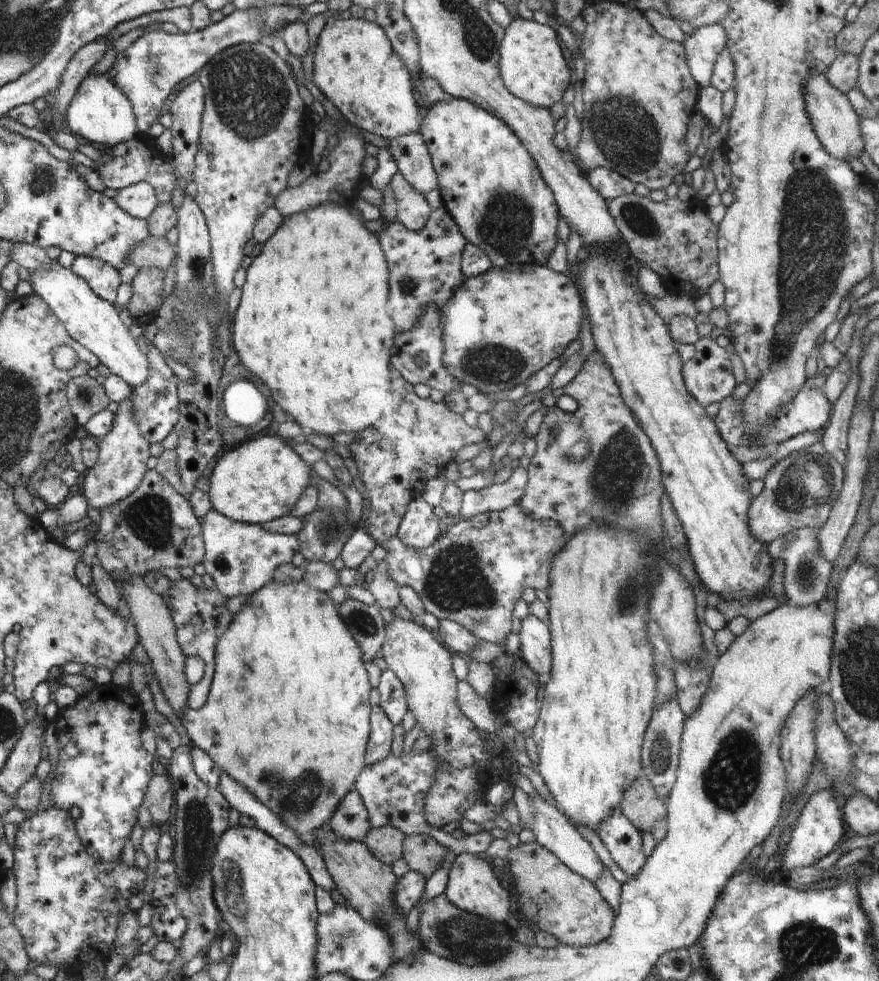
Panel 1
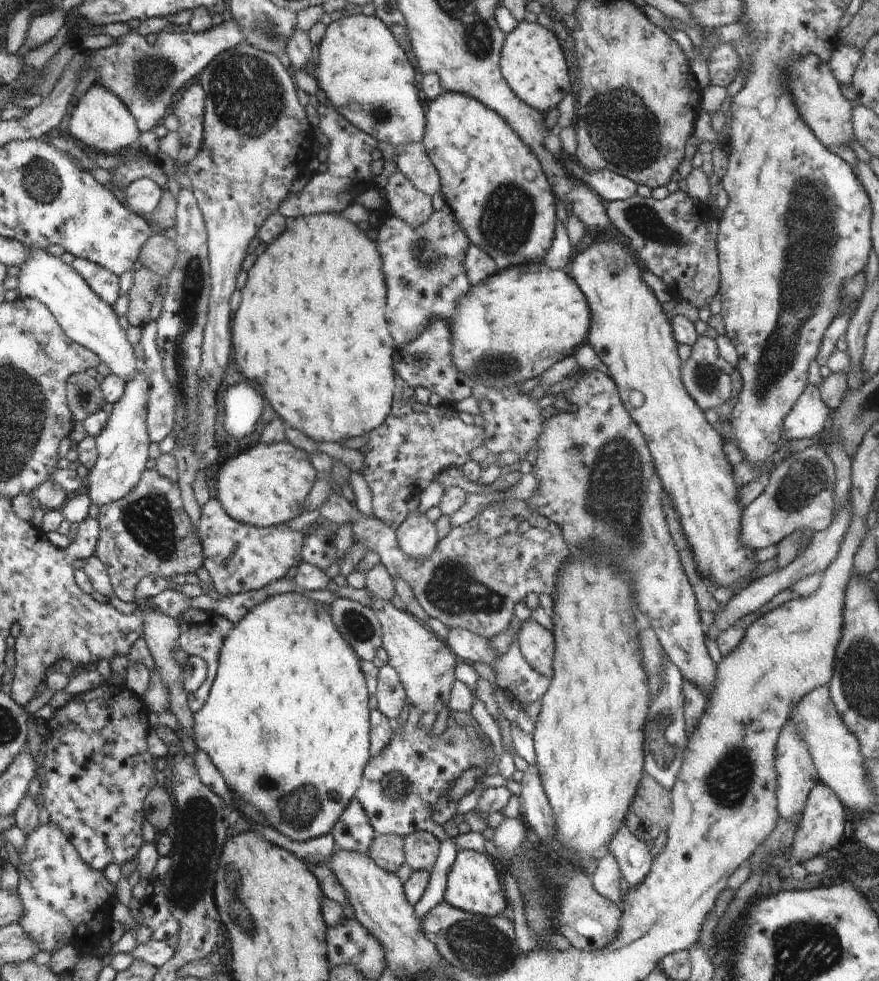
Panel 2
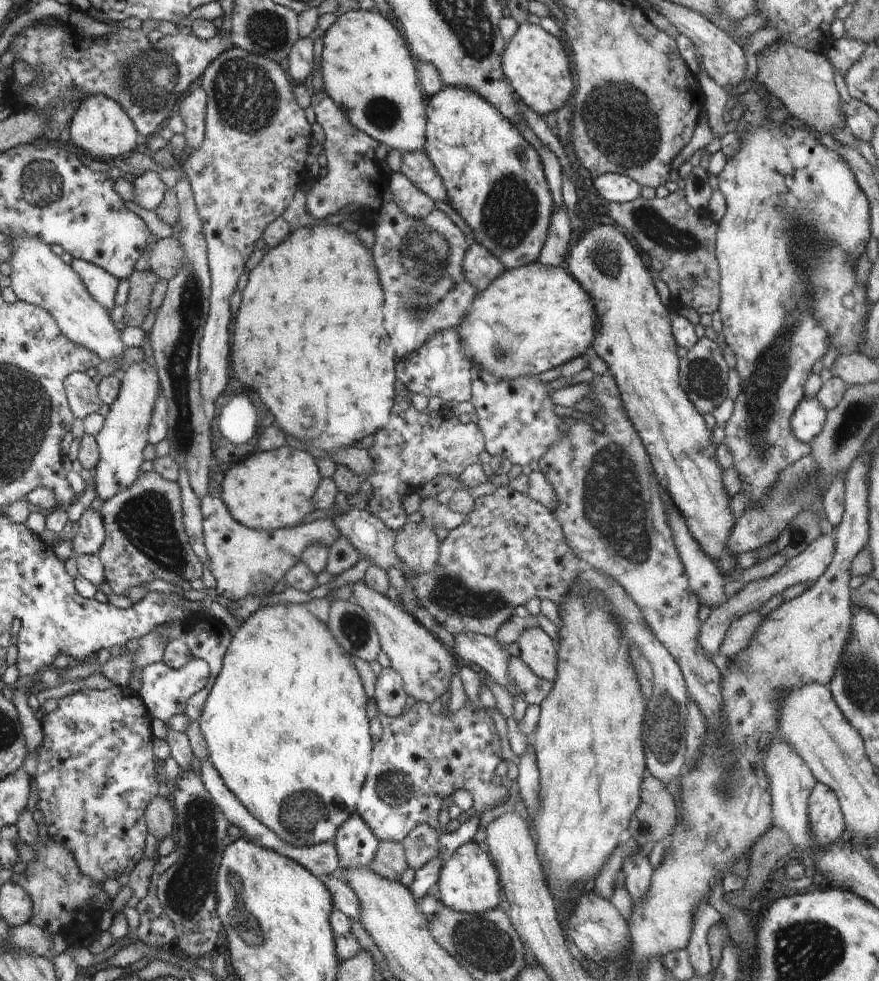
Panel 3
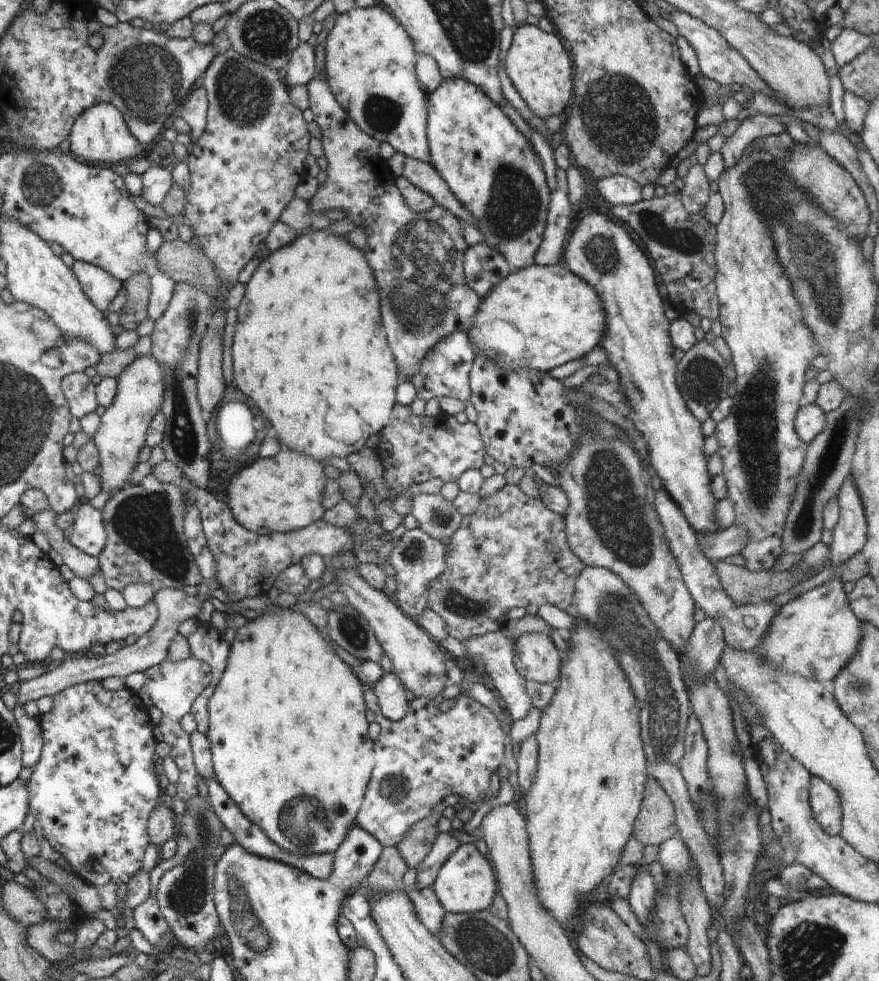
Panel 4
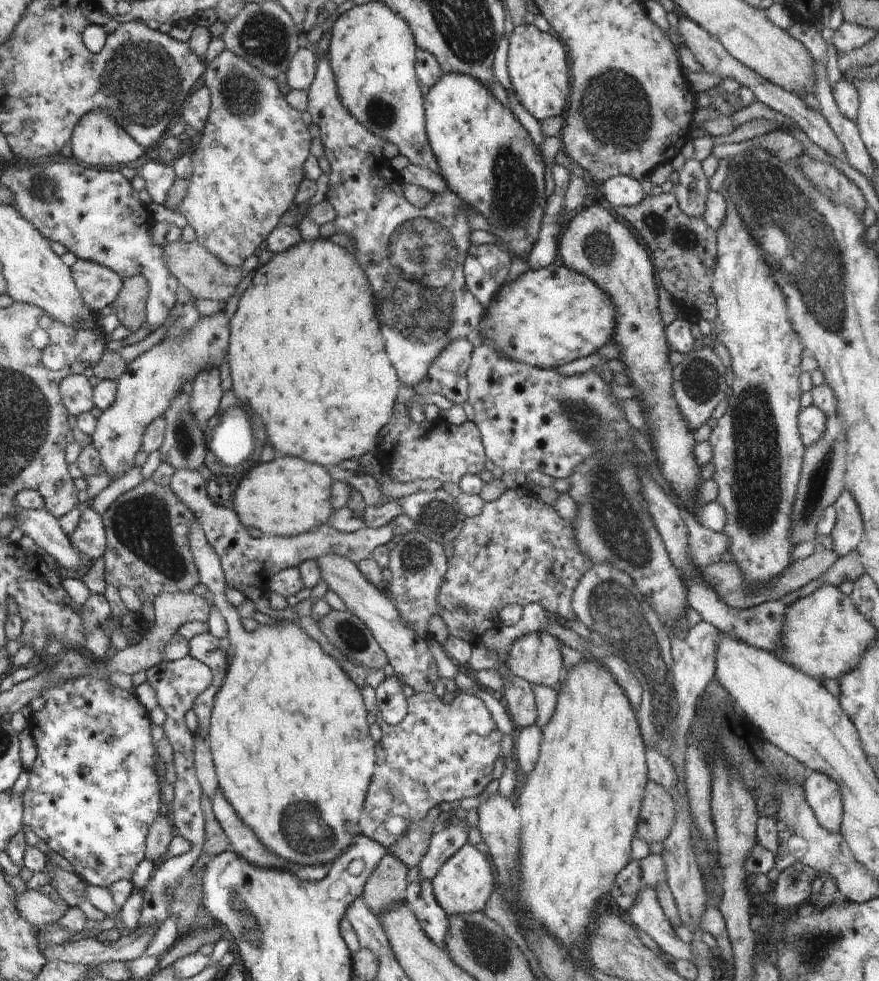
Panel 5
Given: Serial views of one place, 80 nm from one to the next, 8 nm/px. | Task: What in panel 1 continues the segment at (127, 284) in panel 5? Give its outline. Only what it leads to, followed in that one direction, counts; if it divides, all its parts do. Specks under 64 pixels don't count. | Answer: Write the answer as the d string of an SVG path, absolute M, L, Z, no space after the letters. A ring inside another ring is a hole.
M161 268L138 269L131 283L132 296L127 304L134 323L145 327L155 322L163 300L164 276Z

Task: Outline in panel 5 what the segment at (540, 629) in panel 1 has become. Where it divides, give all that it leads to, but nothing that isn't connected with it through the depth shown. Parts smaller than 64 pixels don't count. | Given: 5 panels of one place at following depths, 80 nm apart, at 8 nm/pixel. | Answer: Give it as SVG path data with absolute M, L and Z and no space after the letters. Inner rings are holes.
M545 631L526 634L510 646L506 666L531 686L557 688L564 674L560 642Z

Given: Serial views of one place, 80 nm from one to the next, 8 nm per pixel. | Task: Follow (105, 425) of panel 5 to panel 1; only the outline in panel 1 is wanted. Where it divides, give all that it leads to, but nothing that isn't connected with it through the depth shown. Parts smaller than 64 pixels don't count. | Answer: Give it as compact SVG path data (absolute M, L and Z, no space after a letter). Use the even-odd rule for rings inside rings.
M130 398L120 403L119 409L113 416L111 431L97 441L99 455L96 464L84 474L82 494L90 508L101 511L111 504L128 498L140 486L147 471L146 461L150 458L149 442L146 442L134 420L131 402Z

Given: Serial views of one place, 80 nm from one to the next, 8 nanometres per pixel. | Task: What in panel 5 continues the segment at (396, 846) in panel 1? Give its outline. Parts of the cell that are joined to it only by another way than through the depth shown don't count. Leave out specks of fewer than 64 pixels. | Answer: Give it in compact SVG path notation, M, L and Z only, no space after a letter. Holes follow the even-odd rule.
M386 850L368 878L361 897L377 919L384 910L404 903L405 891L409 885L408 874L407 867Z

